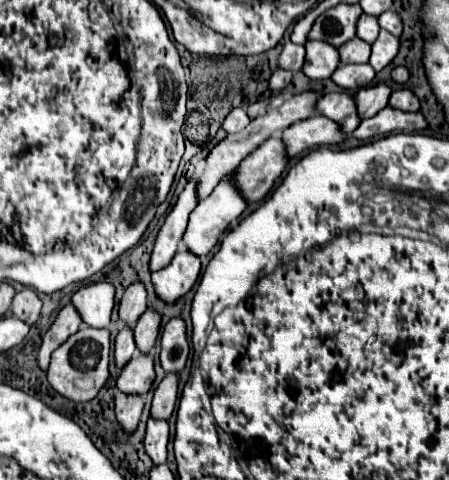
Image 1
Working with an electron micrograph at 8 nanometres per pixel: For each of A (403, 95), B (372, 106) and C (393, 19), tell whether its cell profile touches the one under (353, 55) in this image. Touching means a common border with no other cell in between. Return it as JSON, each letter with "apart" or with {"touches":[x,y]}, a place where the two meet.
{"A":"apart","B":"apart","C":"apart"}

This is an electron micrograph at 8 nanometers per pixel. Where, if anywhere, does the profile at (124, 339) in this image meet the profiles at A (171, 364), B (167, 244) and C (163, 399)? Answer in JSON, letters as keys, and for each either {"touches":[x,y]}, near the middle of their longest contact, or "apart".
{"A":"apart","B":"apart","C":"apart"}

